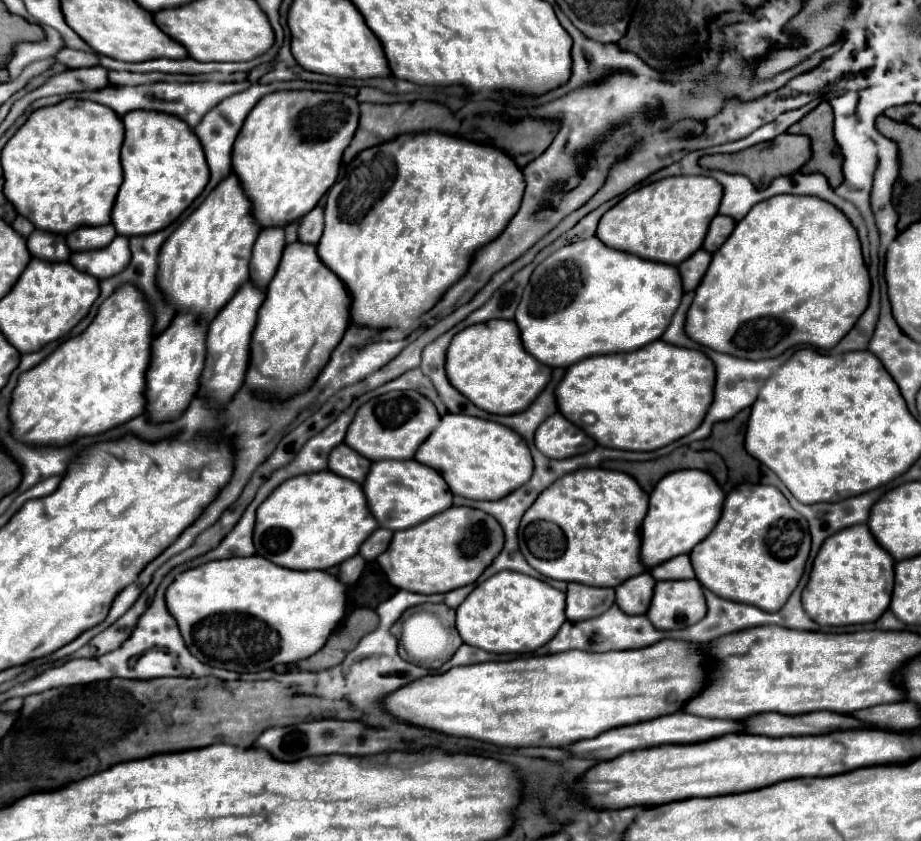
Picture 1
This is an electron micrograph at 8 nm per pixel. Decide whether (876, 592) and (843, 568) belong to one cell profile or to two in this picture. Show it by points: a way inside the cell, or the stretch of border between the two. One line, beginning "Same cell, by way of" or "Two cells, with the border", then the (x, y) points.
Same cell, by way of (849, 581)

